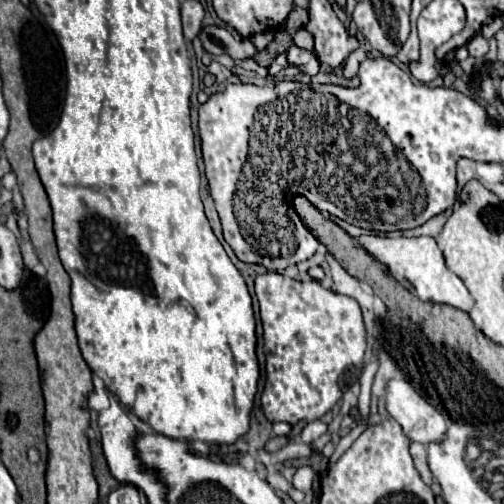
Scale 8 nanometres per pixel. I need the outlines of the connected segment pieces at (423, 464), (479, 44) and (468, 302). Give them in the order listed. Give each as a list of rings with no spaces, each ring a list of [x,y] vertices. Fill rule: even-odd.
[[[411,443],[411,457],[413,457],[413,461],[415,461],[415,467],[417,467],[421,479],[423,479],[427,485],[431,485],[431,483],[433,483],[433,475],[431,475],[429,465],[427,465],[427,447],[421,445],[421,443]]]
[[[479,33],[479,35],[475,35],[469,43],[467,43],[467,49],[469,49],[469,53],[473,55],[473,57],[483,57],[483,55],[487,55],[487,51],[489,51],[489,43],[487,43],[487,39]]]
[[[361,235],[359,243],[383,265],[389,267],[389,273],[415,297],[421,301],[447,303],[461,311],[471,311],[473,299],[463,285],[463,281],[445,267],[441,249],[433,237],[385,237],[385,235]]]

